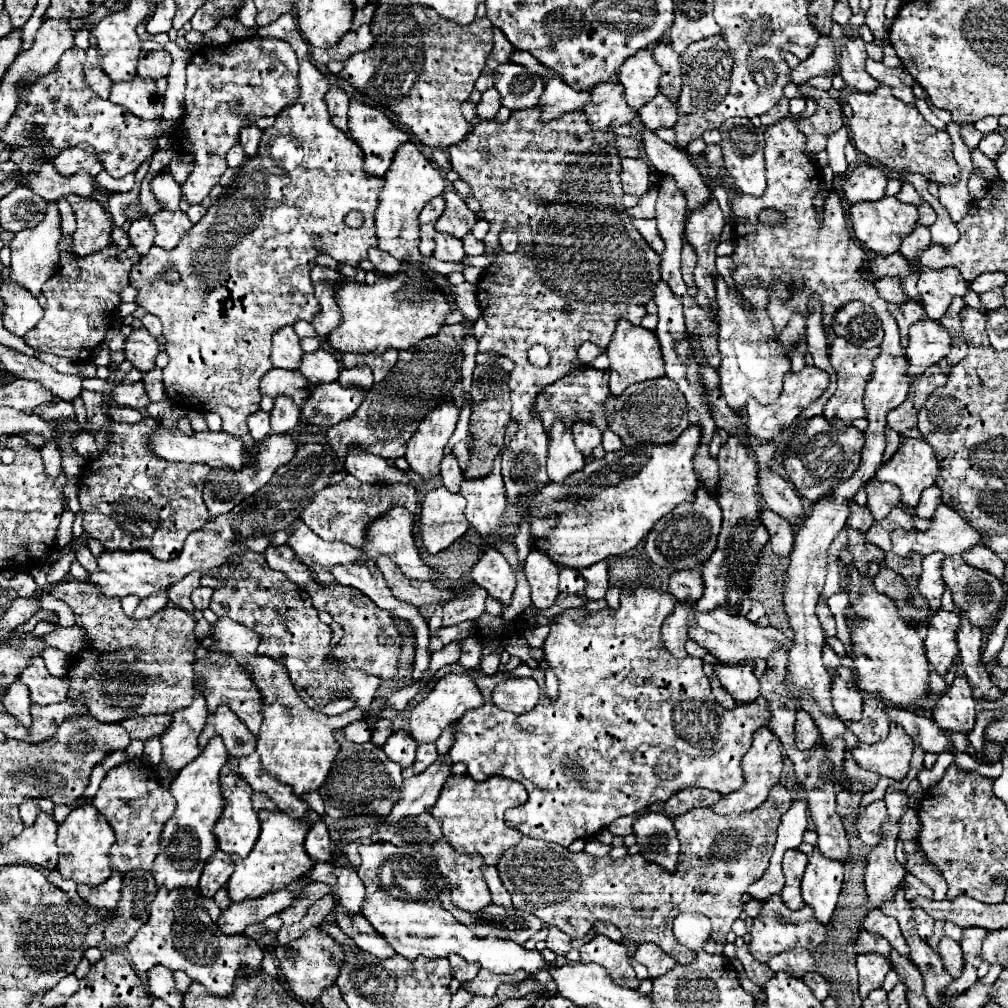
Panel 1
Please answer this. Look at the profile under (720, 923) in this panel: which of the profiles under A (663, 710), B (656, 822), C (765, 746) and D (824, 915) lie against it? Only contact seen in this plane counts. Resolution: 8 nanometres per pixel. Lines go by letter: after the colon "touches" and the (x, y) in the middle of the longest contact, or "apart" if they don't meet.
A: touches (544, 840)
B: touches (677, 854)
C: touches (745, 811)
D: apart

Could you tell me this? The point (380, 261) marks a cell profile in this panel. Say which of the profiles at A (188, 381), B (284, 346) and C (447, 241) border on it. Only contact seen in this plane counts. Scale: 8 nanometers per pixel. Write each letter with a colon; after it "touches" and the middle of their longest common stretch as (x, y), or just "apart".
A: touches (369, 248)
B: apart
C: apart

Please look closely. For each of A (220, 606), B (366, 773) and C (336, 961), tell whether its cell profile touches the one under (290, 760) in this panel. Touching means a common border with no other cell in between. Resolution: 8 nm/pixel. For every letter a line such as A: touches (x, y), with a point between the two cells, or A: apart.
A: touches (247, 627)
B: touches (333, 760)
C: apart

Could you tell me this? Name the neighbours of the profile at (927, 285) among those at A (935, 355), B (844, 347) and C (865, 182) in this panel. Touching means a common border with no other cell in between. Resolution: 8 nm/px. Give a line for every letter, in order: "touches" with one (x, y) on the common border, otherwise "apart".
A: touches (932, 319)
B: apart
C: apart

